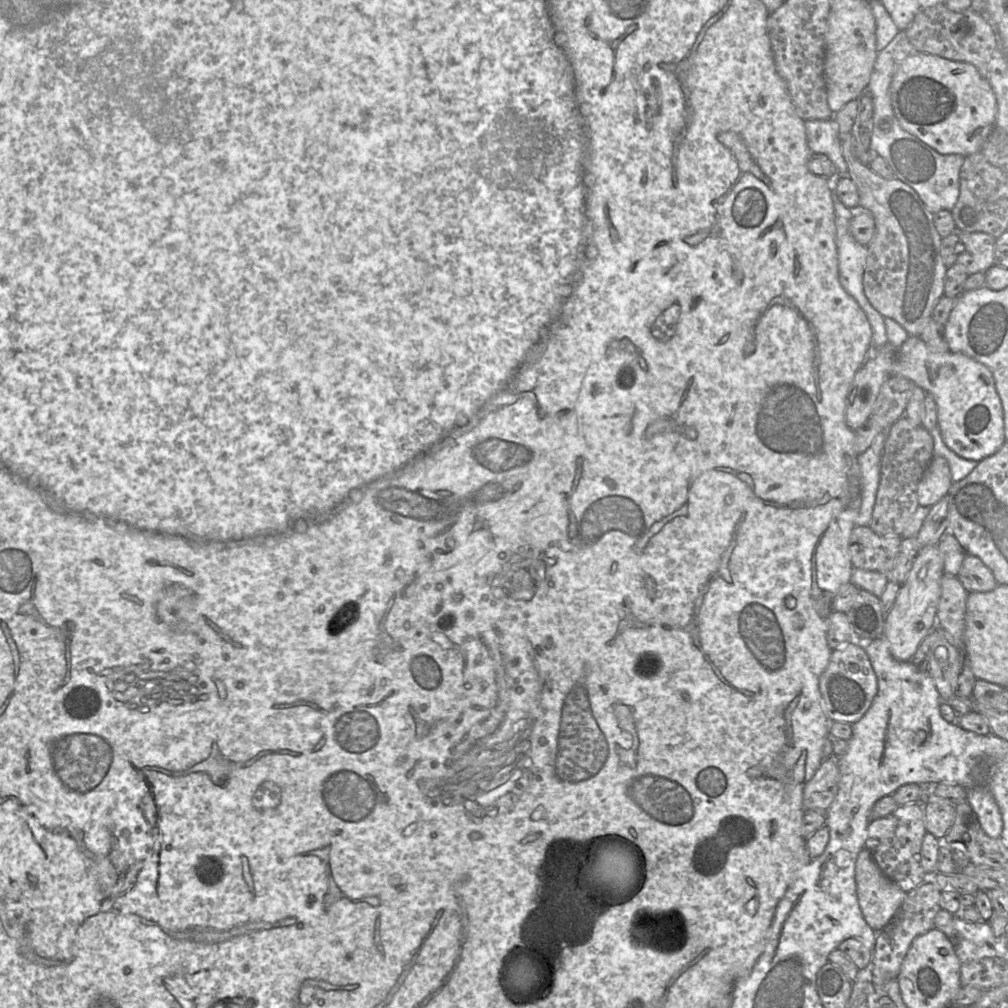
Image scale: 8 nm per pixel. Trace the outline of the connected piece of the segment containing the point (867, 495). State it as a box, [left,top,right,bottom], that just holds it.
[855,430,887,526]

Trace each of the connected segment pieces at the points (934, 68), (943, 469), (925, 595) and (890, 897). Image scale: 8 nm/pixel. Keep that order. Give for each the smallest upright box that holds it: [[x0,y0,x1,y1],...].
[[890,53,997,157],[917,456,952,506],[883,545,944,661],[855,847,906,931]]

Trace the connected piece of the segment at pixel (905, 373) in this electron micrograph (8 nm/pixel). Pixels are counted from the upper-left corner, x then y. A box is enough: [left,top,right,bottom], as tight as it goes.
[891,336,1006,462]

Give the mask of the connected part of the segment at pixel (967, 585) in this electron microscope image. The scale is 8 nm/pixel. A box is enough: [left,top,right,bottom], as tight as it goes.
[957,554,998,593]

